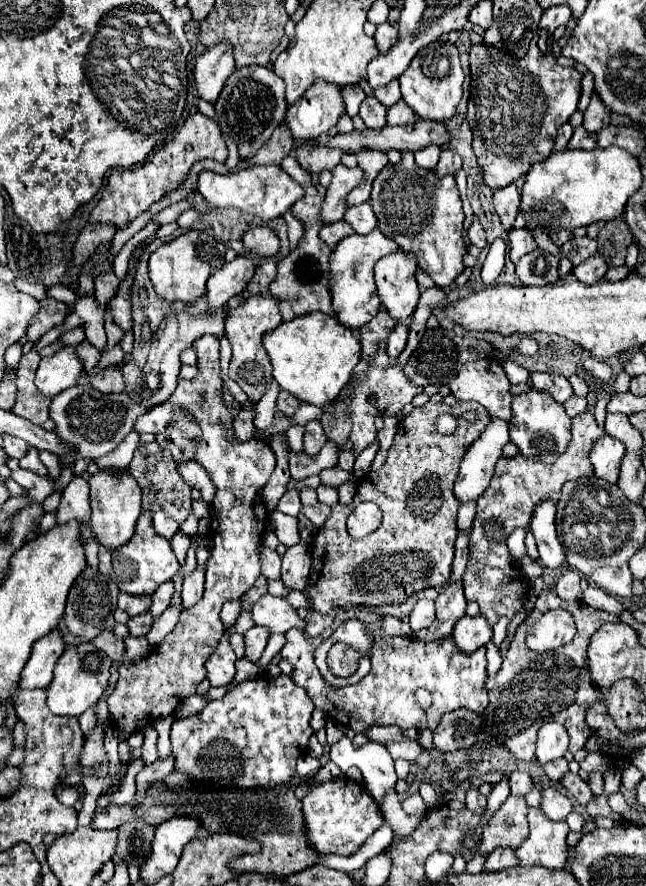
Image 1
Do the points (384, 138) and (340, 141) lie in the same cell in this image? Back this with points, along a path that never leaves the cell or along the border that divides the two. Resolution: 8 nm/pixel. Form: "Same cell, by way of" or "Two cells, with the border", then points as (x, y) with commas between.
Same cell, by way of (362, 139)

